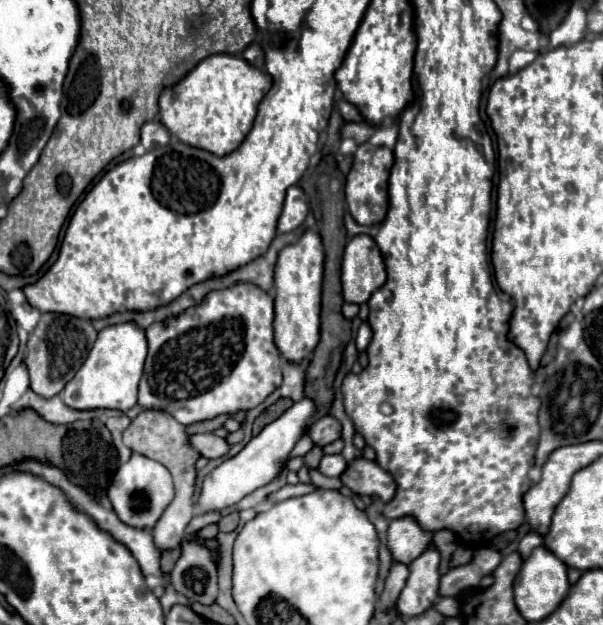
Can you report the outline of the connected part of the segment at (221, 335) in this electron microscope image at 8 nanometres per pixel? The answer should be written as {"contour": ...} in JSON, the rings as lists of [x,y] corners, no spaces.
{"contour":[[[236,284],[236,286],[228,288],[228,290],[208,294],[206,302],[202,302],[200,306],[194,306],[192,310],[186,310],[184,314],[180,314],[180,318],[172,318],[172,320],[166,320],[166,322],[156,322],[150,328],[146,328],[148,356],[146,356],[144,374],[142,374],[140,388],[138,388],[138,404],[144,410],[162,410],[162,412],[168,412],[170,416],[174,416],[184,426],[194,424],[194,422],[202,422],[202,420],[210,420],[210,418],[216,418],[220,414],[232,414],[232,412],[238,412],[238,410],[252,410],[252,408],[256,408],[282,382],[282,372],[280,372],[282,354],[280,354],[280,350],[274,344],[274,306],[272,304],[274,304],[272,296],[264,294],[262,290],[256,290],[256,286],[252,286],[252,284]]]}

